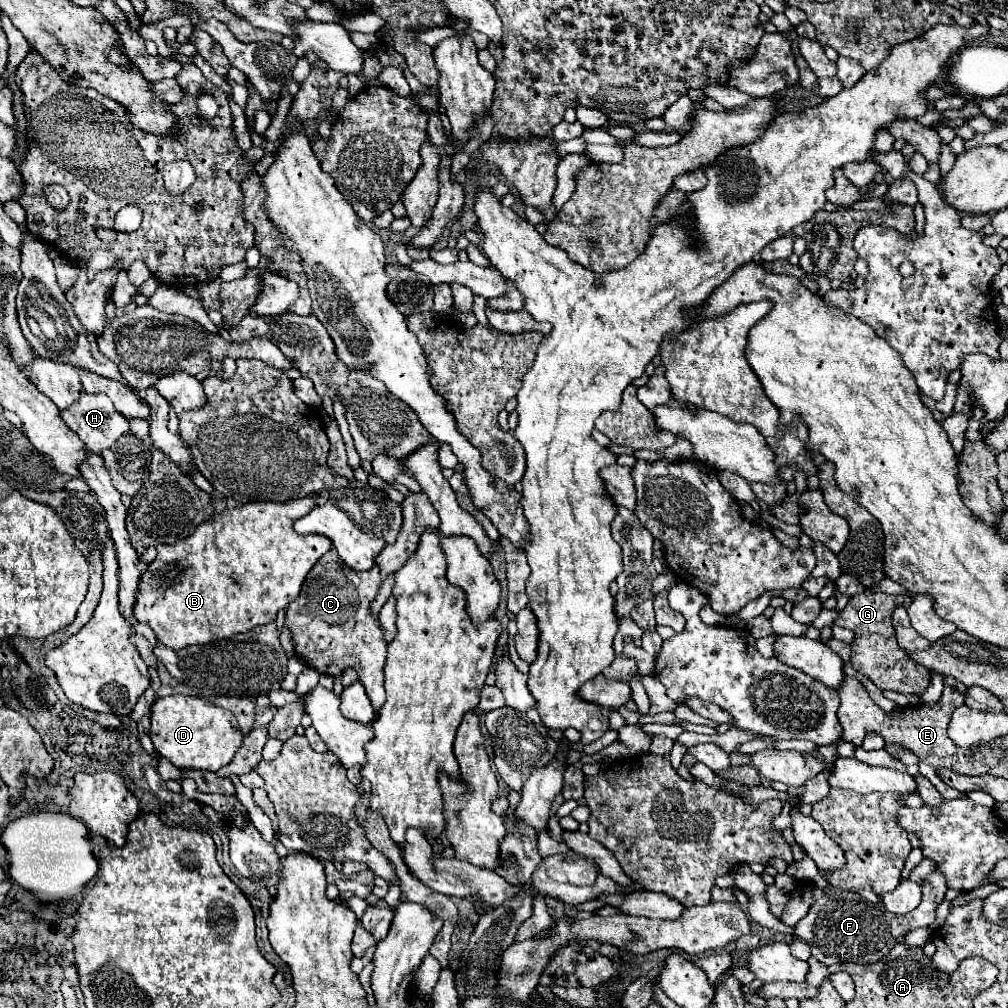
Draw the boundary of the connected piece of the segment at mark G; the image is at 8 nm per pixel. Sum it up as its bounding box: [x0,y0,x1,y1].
[836,590,930,694]

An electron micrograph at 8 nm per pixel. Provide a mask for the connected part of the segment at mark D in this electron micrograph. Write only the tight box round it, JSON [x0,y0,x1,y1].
[150,696,242,772]

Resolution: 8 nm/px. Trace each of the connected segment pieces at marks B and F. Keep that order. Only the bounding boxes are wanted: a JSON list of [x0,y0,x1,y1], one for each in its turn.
[[134,494,332,650],[794,872,946,966]]

